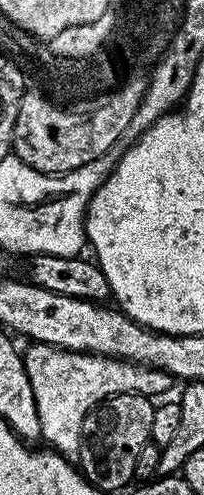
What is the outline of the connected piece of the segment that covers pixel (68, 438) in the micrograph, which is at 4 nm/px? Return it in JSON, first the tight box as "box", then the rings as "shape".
{"box":[23,343,174,461],"shape":[[[32,343],[29,348],[29,351],[23,352],[23,357],[30,385],[34,389],[34,401],[38,405],[40,439],[69,461],[75,460],[80,453],[82,421],[86,421],[88,412],[93,411],[102,400],[121,395],[123,391],[157,397],[174,386],[172,376],[154,367],[109,359],[107,355],[61,351],[58,347],[47,347],[45,343]]]}

